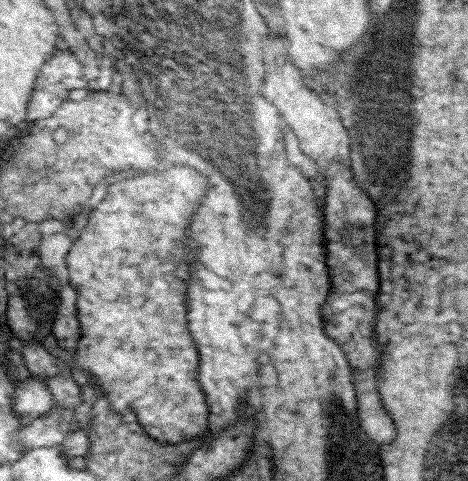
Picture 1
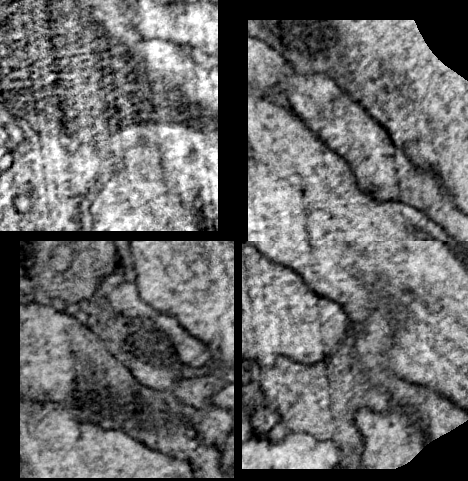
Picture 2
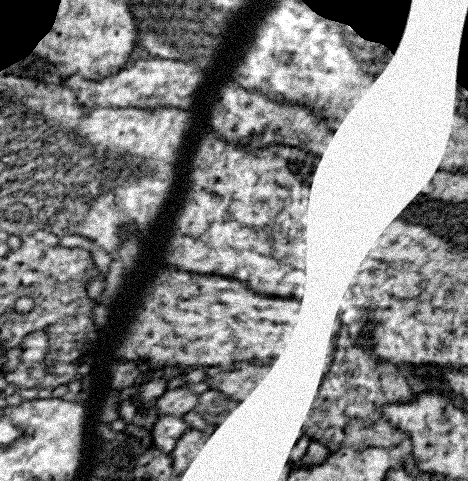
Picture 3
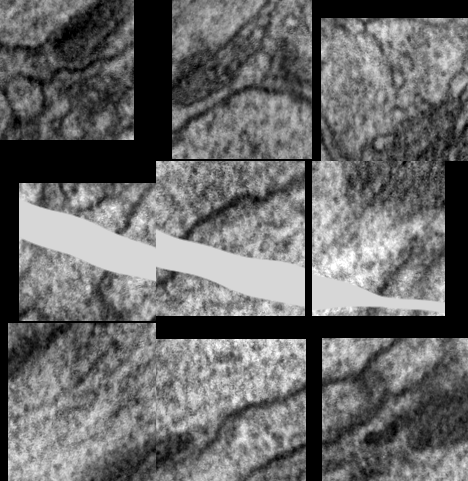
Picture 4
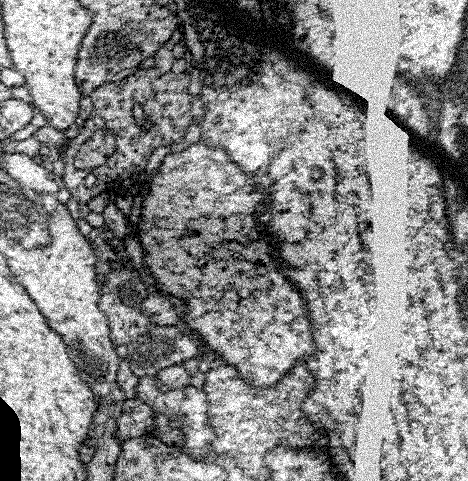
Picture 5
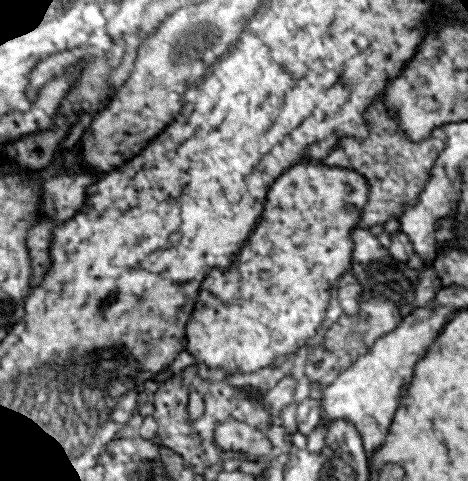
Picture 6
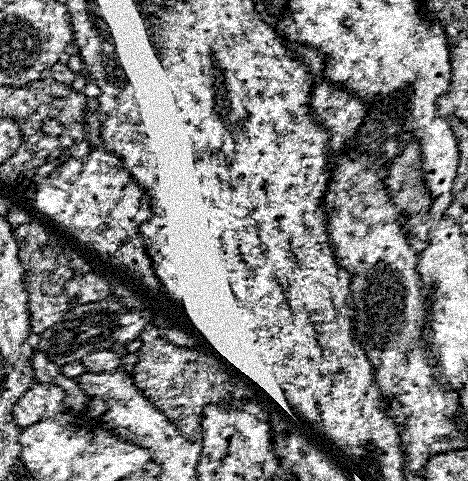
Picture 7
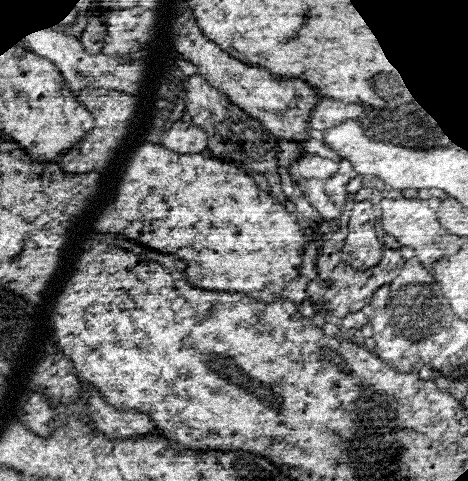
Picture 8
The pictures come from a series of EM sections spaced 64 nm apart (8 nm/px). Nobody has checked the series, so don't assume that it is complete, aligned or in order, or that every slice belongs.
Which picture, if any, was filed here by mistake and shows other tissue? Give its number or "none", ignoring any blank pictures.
none

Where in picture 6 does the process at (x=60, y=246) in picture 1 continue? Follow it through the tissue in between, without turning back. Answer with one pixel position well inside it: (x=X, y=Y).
(x=274, y=400)

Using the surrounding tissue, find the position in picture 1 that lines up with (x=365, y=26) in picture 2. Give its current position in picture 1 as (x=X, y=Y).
(x=433, y=195)

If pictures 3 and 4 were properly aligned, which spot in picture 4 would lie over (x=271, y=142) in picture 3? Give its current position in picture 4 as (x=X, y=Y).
(x=218, y=439)

